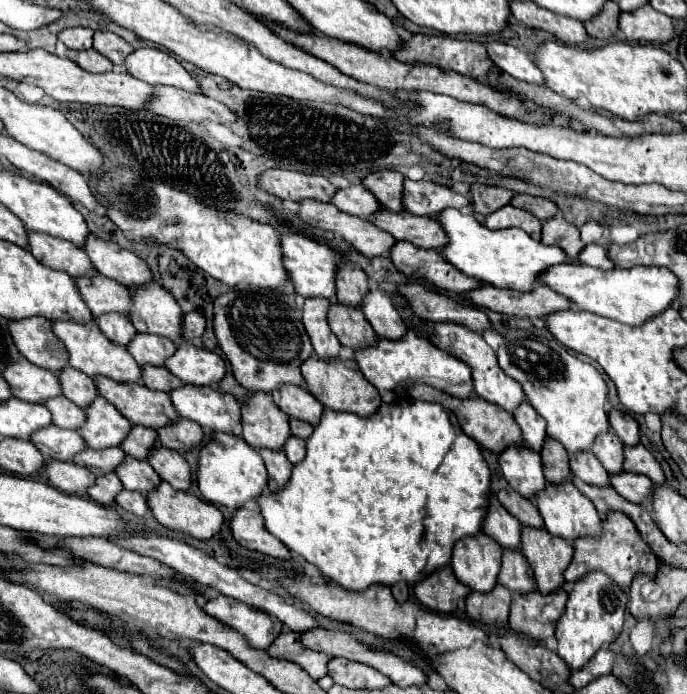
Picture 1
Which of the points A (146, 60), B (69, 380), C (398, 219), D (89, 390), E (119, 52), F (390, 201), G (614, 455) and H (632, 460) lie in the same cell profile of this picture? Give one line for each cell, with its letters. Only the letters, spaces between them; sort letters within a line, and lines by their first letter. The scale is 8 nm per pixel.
A
B D
C
E
F
G
H

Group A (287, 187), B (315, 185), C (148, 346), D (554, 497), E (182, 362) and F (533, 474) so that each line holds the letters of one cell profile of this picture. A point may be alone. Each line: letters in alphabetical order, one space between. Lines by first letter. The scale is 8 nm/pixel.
A B
C
D
E
F

